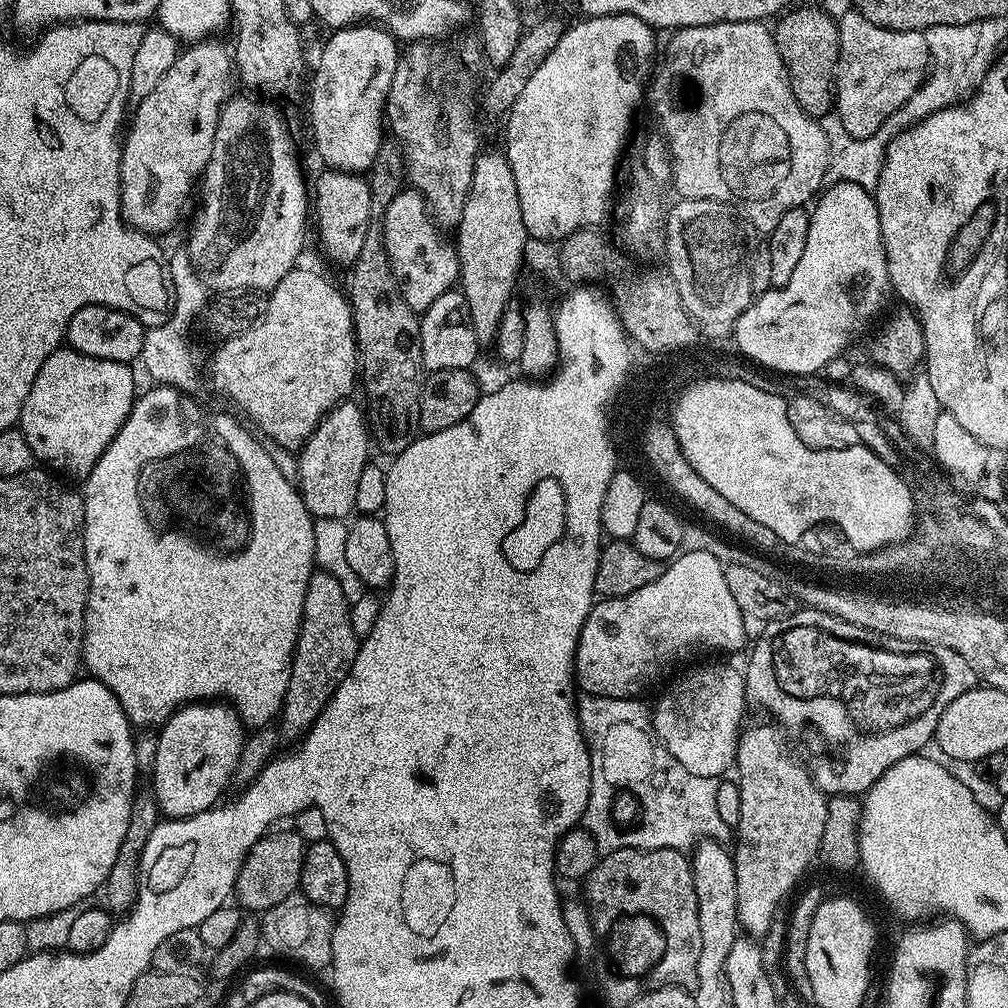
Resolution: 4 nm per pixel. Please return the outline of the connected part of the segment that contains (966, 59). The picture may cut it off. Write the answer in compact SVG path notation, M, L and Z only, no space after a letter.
M989 23L972 24L972 27L959 29L953 28L952 25L936 25L925 31L930 67L924 83L916 91L914 99L906 102L906 106L902 106L894 114L890 114L890 118L886 118L884 125L870 138L854 138L846 134L846 126L842 126L835 114L819 117L820 129L822 134L826 134L828 143L827 179L836 186L875 189L884 165L884 152L890 141L905 128L912 127L917 120L938 111L942 105L951 106L967 100L976 91L976 80L979 80L981 72L984 71L982 58L985 49L999 34L1000 28Z

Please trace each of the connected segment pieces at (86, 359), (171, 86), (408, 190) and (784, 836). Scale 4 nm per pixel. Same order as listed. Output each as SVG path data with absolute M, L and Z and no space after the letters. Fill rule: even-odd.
M67 346L52 352L26 394L18 421L37 461L48 460L47 467L65 472L60 473L65 477L88 477L136 402L138 387L130 369L128 364L87 356Z
M220 38L189 43L174 66L162 74L158 86L135 105L132 129L127 129L120 156L120 209L138 232L168 232L176 224L188 191L204 174L214 146L214 130L229 95L228 75L234 72L234 56Z
M408 186L396 195L382 217L386 258L390 258L390 270L402 290L402 298L418 314L422 314L442 294L453 291L460 279L460 259L455 243L448 240L436 223L422 193Z
M749 723L741 731L734 761L742 794L742 818L734 830L738 925L752 938L762 938L770 930L780 903L811 866L812 859L817 859L829 802L812 781L811 771L792 757L785 733L775 723L767 723Z

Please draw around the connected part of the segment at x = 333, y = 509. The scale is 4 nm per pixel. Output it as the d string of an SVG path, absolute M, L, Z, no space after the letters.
M355 399L341 400L335 404L330 411L320 420L320 424L310 434L310 438L299 449L300 461L300 496L304 499L306 510L314 518L338 518L344 520L353 515L356 503L354 497L358 491L358 477L362 470L370 463L368 456L368 444L370 445L370 429L366 419L366 412L363 407L355 404Z

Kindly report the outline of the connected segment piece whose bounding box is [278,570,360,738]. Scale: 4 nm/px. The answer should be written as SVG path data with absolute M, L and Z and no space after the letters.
M323 570L313 571L306 590L296 651L292 653L290 686L278 717L279 731L285 737L303 737L326 702L330 702L334 690L338 690L340 683L348 676L356 652L360 649L360 640L352 625L352 612L348 609L348 596L349 593L334 578L334 574Z

